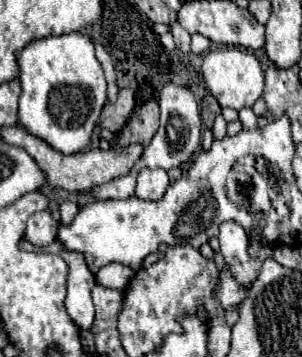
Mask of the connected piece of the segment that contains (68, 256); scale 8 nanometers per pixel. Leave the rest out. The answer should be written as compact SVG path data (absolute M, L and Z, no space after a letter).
M60 243L50 245L52 251L58 251L58 255L68 263L70 275L68 275L68 295L66 295L66 309L72 317L72 321L80 329L90 329L94 321L94 305L90 291L96 285L94 275L88 271L88 265L84 263L84 255L74 251L64 251Z

